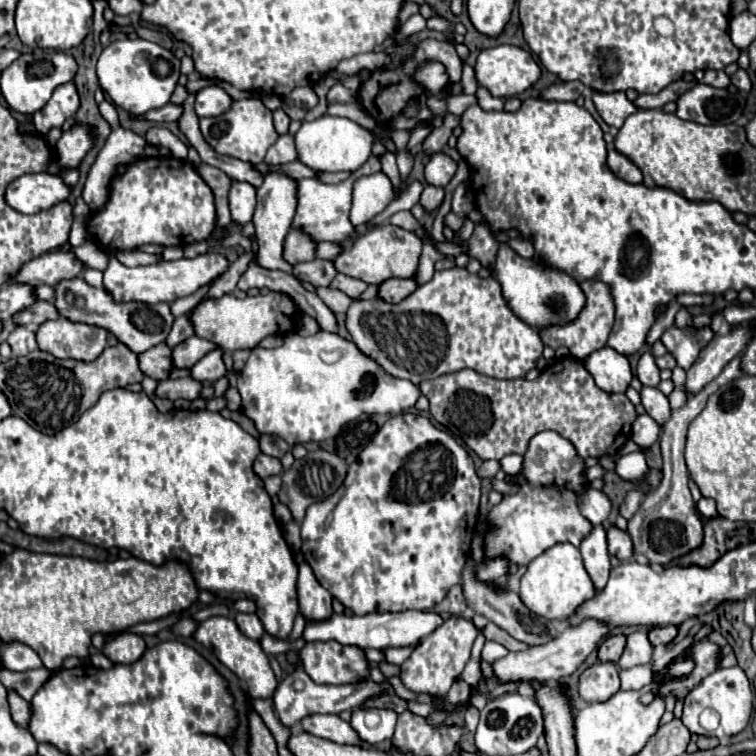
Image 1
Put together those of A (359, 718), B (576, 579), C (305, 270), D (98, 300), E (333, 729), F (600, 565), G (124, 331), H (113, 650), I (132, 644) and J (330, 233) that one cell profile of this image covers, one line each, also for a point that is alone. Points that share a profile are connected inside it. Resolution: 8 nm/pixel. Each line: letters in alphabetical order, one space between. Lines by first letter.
A
B
C
D G
E
F
H I
J

